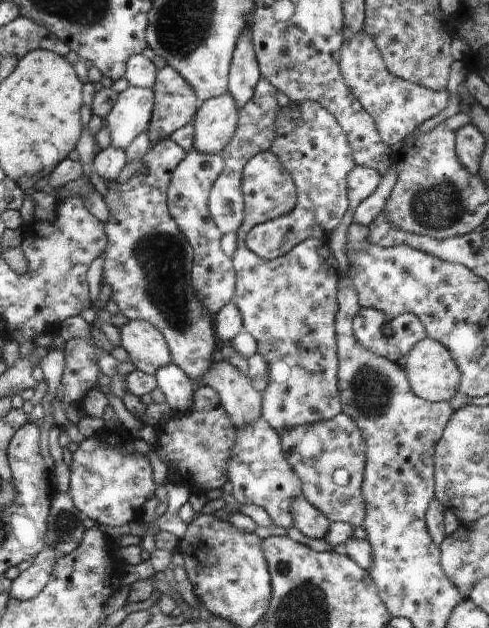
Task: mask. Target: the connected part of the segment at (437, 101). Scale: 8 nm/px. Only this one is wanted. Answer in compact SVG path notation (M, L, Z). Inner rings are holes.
M364 30L348 42L344 41L340 68L352 94L371 113L382 140L388 146L403 141L424 121L437 116L447 107L449 91L435 91L391 75L373 38Z

